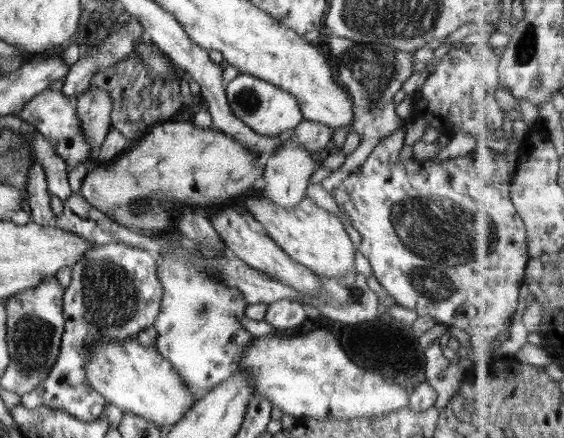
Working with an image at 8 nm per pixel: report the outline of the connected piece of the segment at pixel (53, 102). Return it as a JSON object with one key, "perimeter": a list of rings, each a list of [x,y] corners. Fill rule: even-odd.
{"perimeter":[[[45,90],[36,94],[23,109],[16,114],[23,122],[28,122],[35,127],[53,145],[55,152],[67,165],[67,175],[80,164],[89,159],[91,146],[81,134],[81,120],[77,118],[77,98],[65,96],[62,91]]]}

